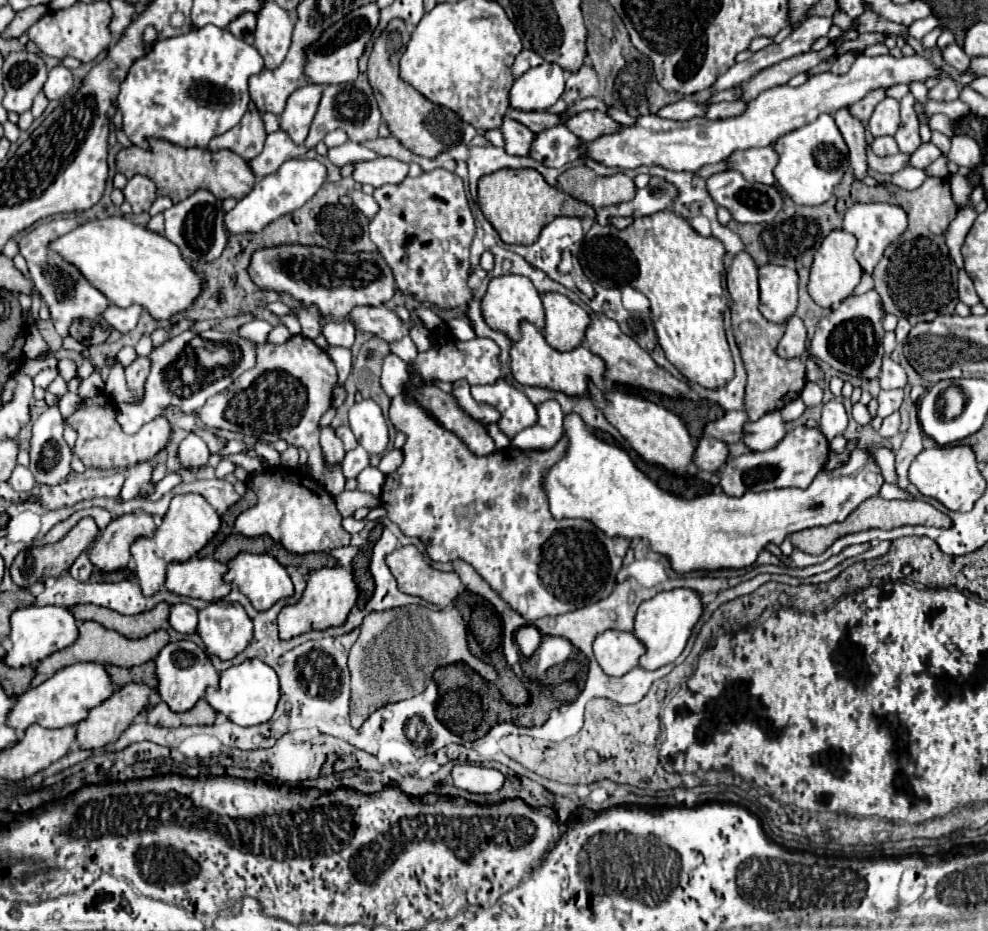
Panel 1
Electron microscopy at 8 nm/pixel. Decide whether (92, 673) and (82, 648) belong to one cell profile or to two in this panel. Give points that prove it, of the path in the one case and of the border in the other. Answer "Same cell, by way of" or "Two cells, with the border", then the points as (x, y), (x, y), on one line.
Two cells, with the border (31, 687), (36, 688), (42, 682), (49, 680), (56, 672), (62, 671), (72, 664), (95, 662), (106, 667)

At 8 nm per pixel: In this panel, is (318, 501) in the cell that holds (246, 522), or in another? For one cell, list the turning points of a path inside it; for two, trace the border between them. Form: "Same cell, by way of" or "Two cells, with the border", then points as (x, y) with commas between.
Same cell, by way of (283, 501)

